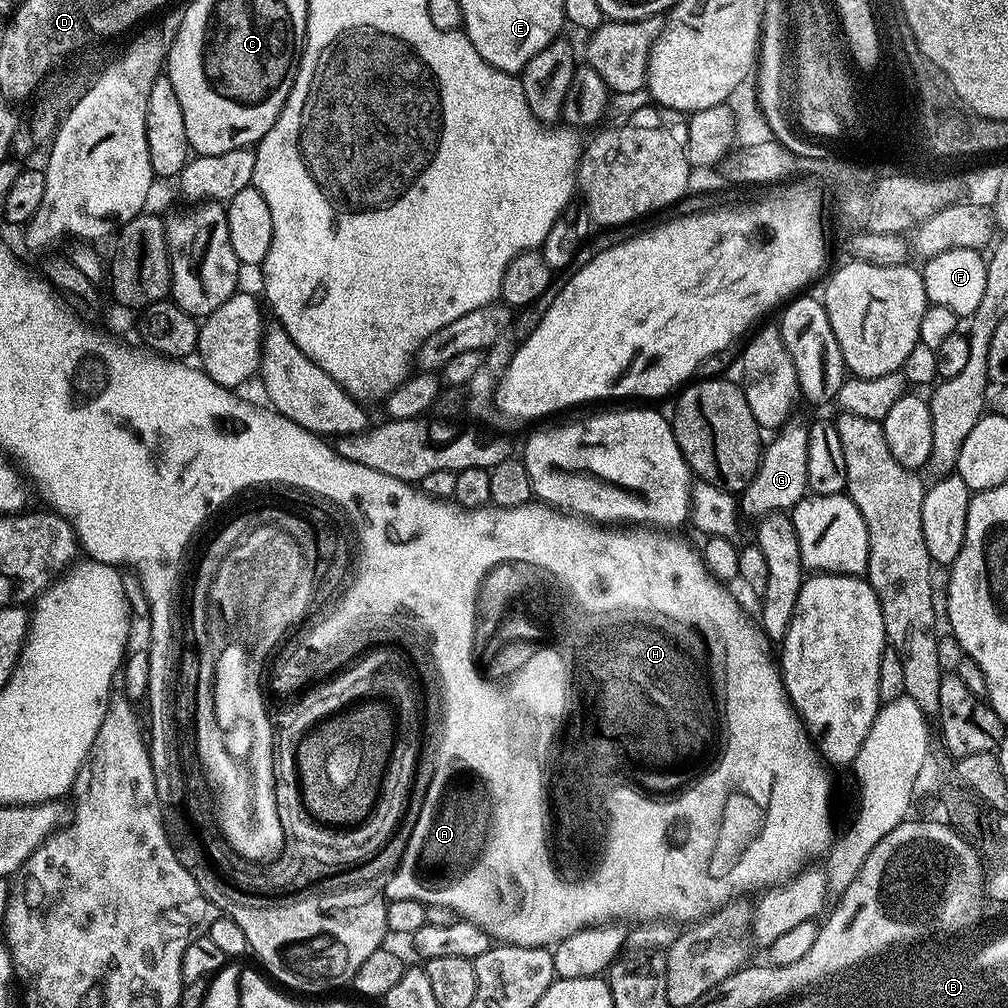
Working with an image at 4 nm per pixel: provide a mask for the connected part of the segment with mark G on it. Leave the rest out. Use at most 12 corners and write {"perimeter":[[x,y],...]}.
{"perimeter":[[795,418],[762,448],[738,500],[758,520],[808,492],[808,429]]}

